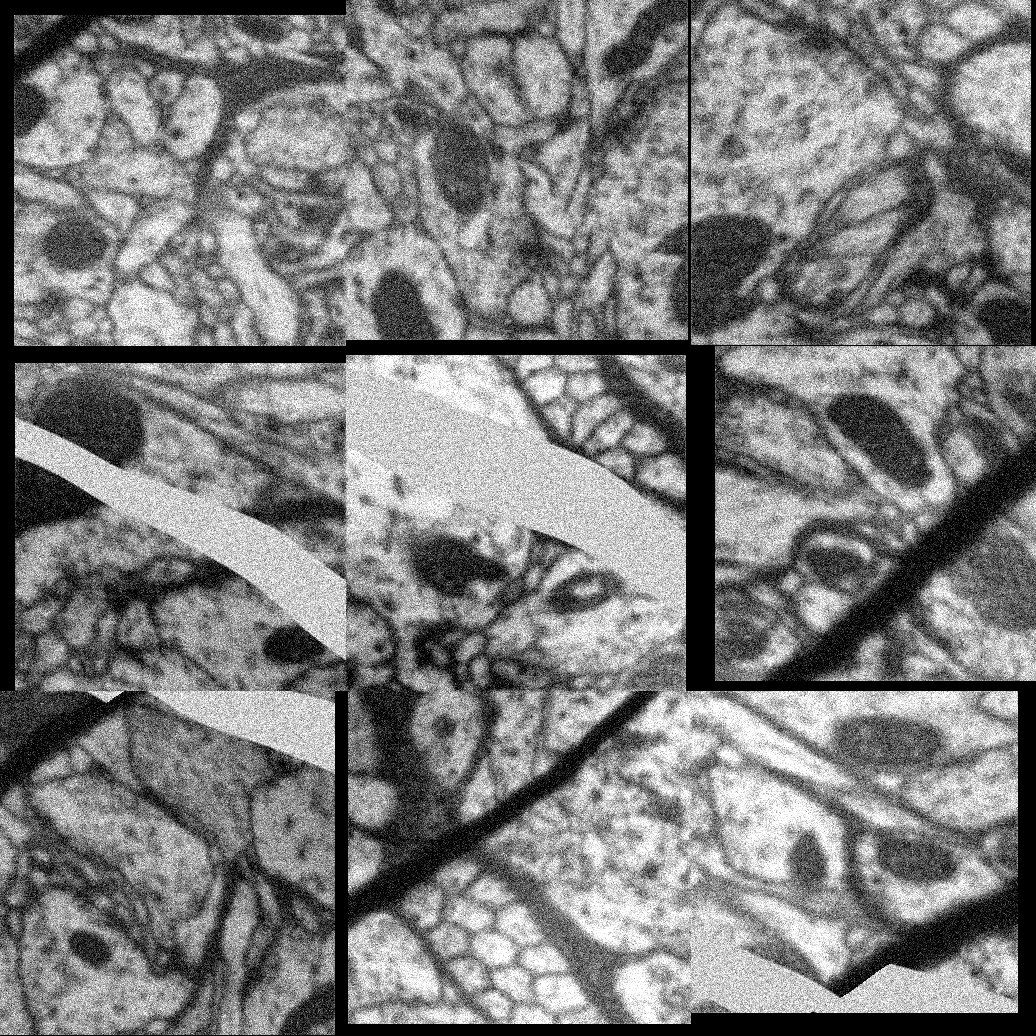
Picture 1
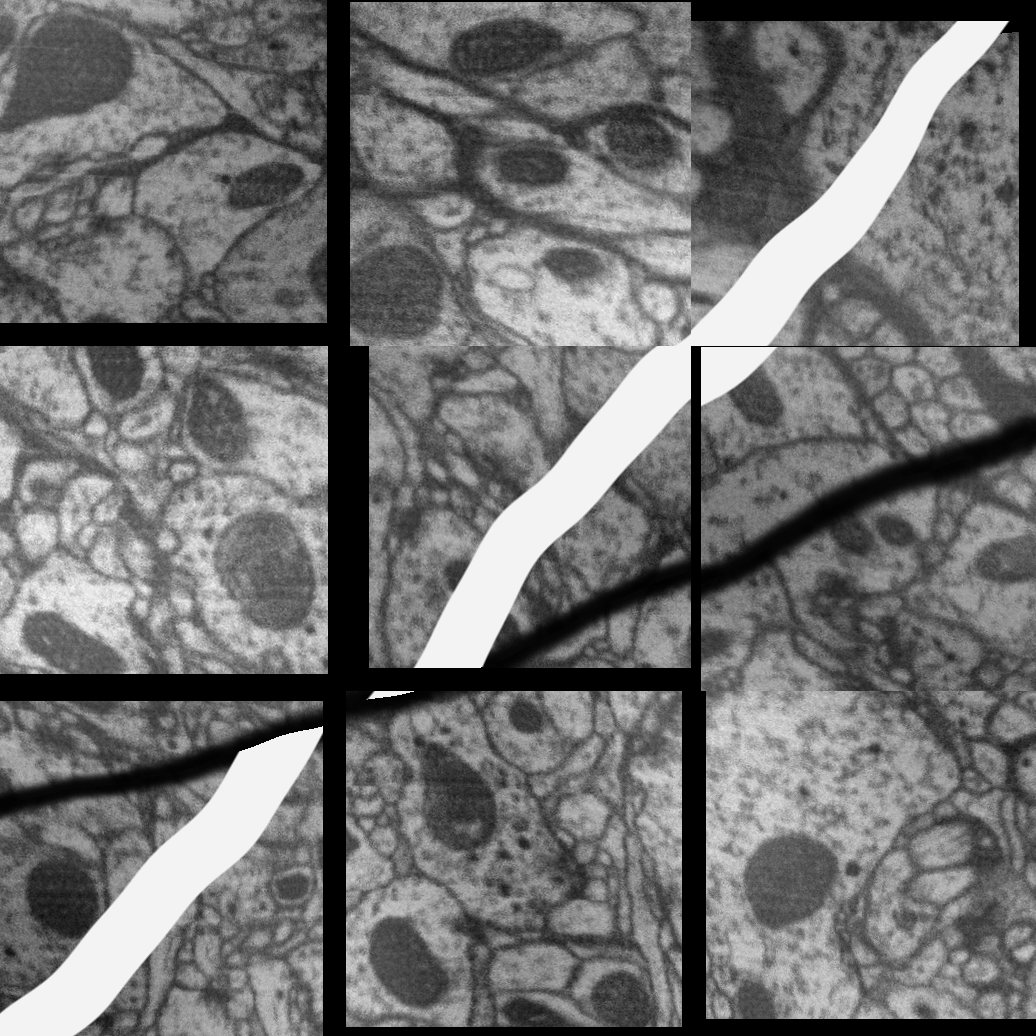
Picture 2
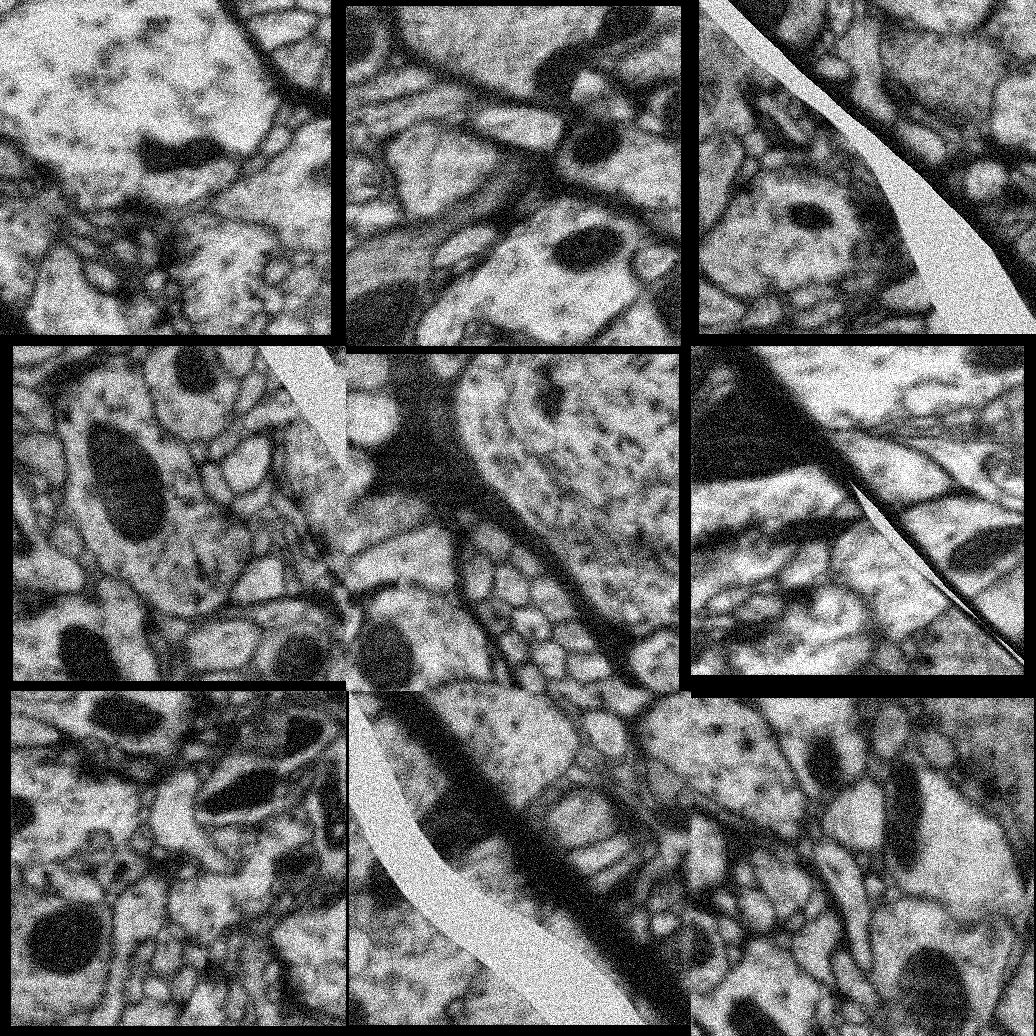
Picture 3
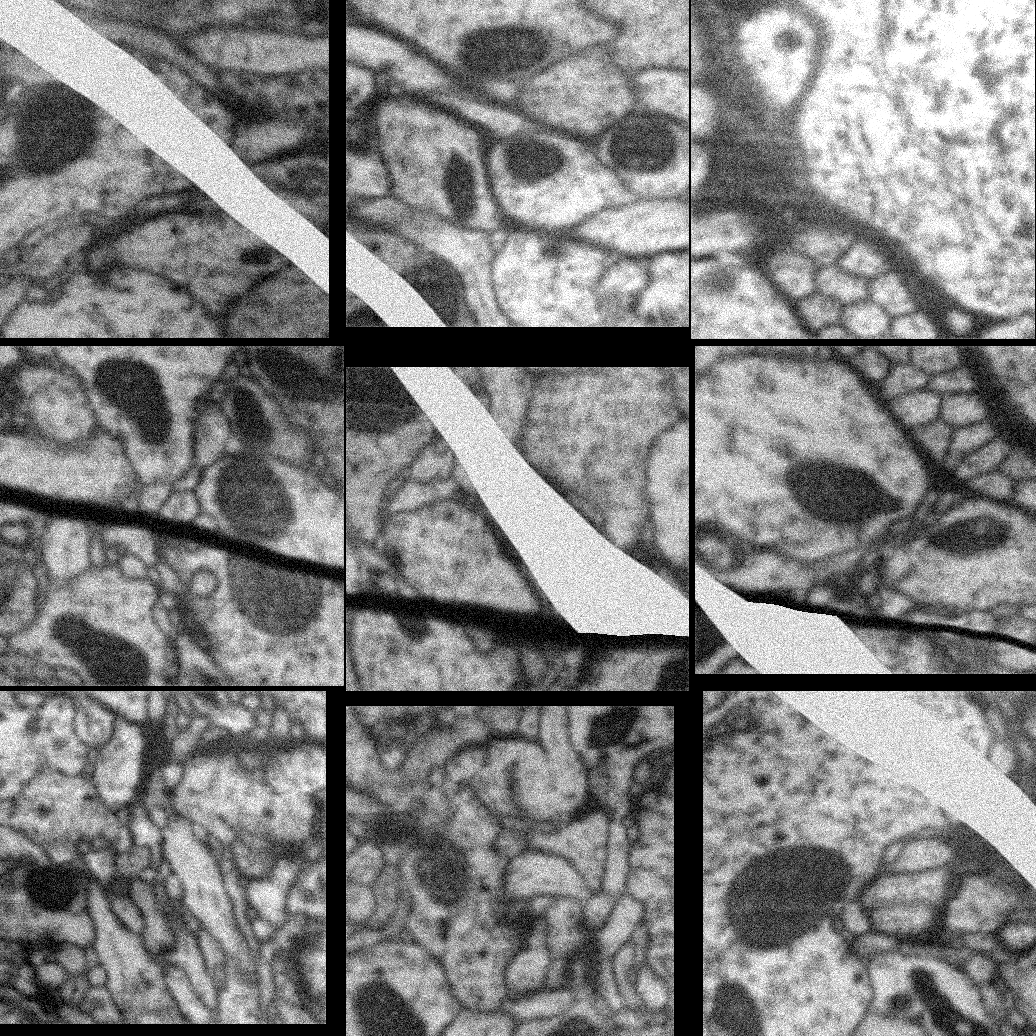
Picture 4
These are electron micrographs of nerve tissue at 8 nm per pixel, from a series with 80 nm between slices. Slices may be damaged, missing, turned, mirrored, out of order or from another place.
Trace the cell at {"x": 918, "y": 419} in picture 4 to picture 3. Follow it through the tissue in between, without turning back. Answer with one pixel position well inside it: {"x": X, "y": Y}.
{"x": 271, "y": 31}

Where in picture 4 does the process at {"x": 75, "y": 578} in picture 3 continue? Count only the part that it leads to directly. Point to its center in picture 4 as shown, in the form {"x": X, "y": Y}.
{"x": 316, "y": 895}

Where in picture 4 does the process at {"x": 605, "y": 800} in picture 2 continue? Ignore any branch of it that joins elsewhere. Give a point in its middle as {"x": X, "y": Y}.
{"x": 533, "y": 874}

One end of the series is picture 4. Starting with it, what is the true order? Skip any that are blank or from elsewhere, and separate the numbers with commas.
4, 1, 2, 3

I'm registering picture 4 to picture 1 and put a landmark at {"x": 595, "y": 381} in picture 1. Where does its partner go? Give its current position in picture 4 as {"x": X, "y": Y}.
{"x": 984, "y": 399}

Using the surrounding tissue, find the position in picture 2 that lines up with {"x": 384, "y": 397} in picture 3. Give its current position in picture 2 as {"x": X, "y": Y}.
{"x": 731, "y": 108}

